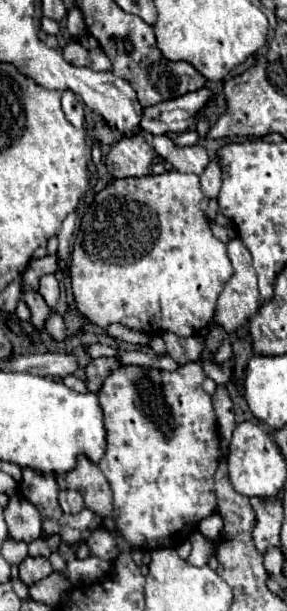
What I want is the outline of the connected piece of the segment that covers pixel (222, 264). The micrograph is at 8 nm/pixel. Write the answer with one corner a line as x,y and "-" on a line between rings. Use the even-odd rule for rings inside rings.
176,169
138,179
114,179
106,185
82,217
70,257
70,283
78,311
100,327
124,323
148,335
172,331
174,335
190,337
208,327
216,299
234,269
226,255
226,243
210,231
204,215
206,205
208,199
200,191
198,175
186,175

